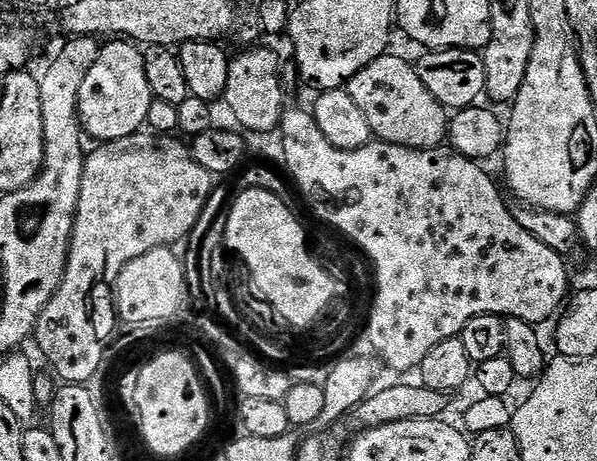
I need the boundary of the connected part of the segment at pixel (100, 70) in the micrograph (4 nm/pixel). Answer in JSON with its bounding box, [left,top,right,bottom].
[78,41,154,144]

